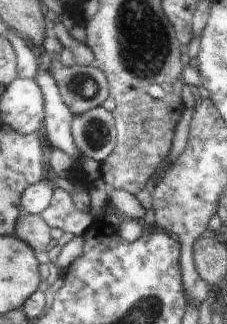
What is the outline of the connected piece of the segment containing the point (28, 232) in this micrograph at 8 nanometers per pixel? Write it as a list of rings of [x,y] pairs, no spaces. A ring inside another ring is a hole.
[[[24,209],[17,227],[17,236],[26,240],[38,252],[50,251],[56,241],[52,238],[52,226],[40,214]]]

